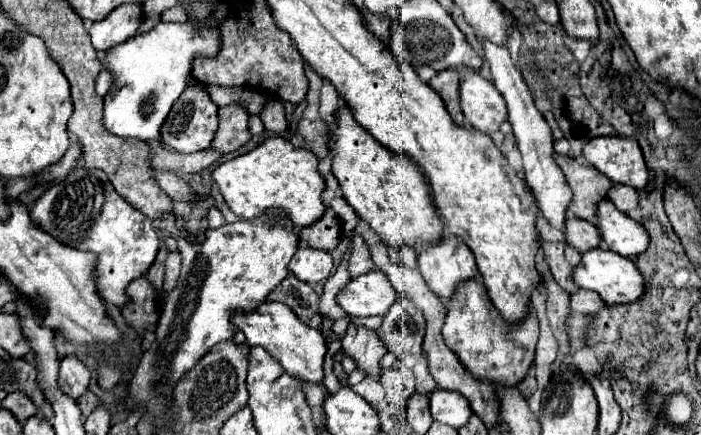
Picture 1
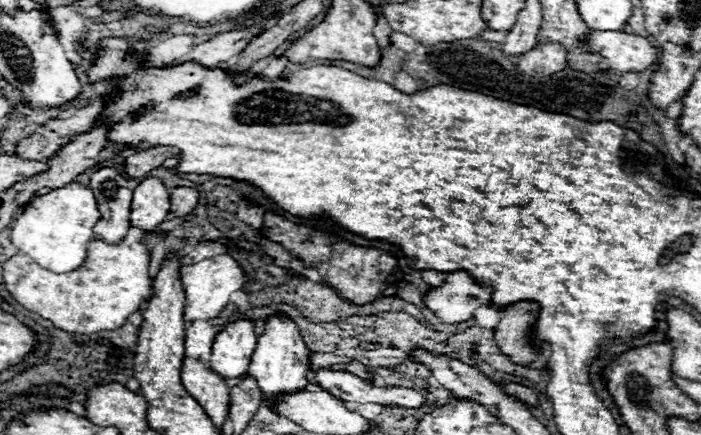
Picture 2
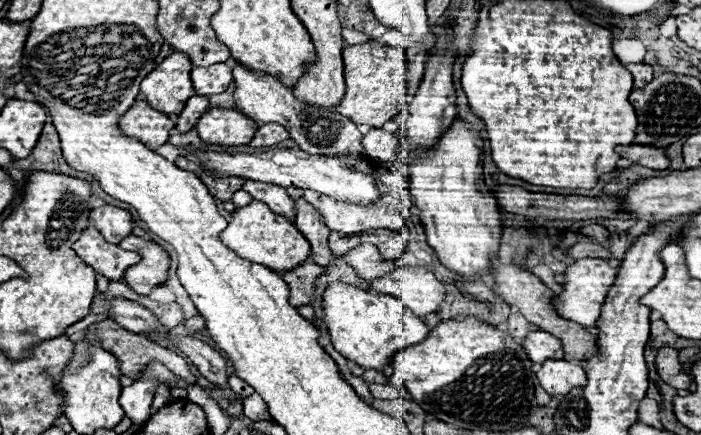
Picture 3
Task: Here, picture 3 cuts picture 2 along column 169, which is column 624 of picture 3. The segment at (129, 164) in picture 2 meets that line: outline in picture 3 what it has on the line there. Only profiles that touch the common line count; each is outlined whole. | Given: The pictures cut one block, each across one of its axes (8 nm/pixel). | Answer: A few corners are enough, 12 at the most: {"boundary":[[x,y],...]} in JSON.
{"boundary":[[618,146],[622,158],[652,170],[666,170],[664,148]]}

